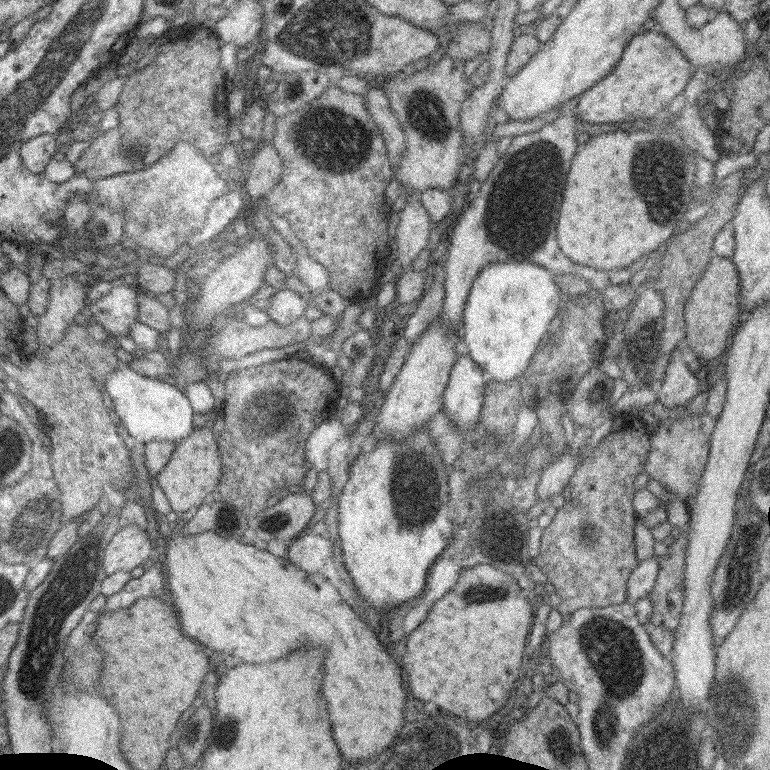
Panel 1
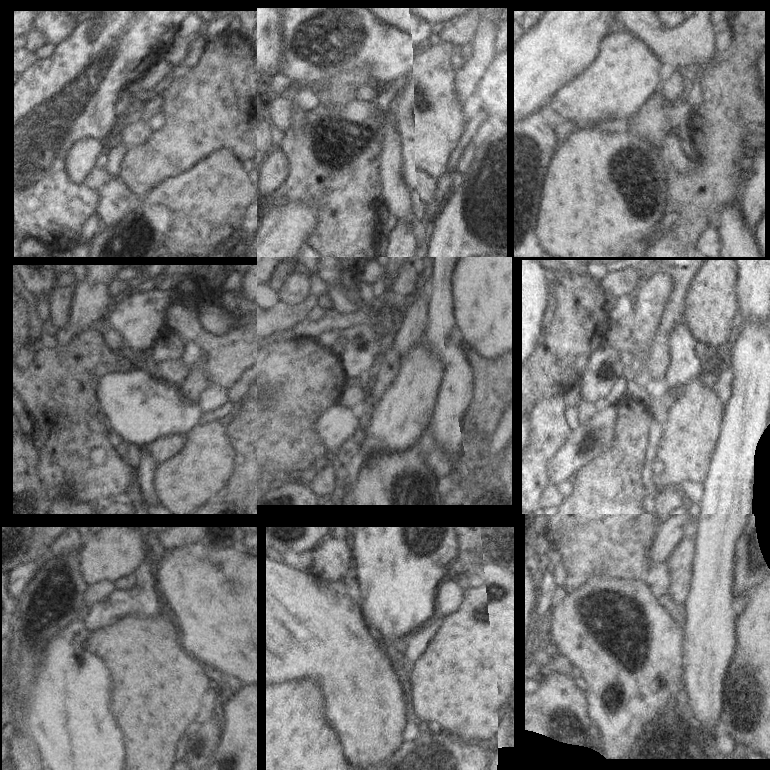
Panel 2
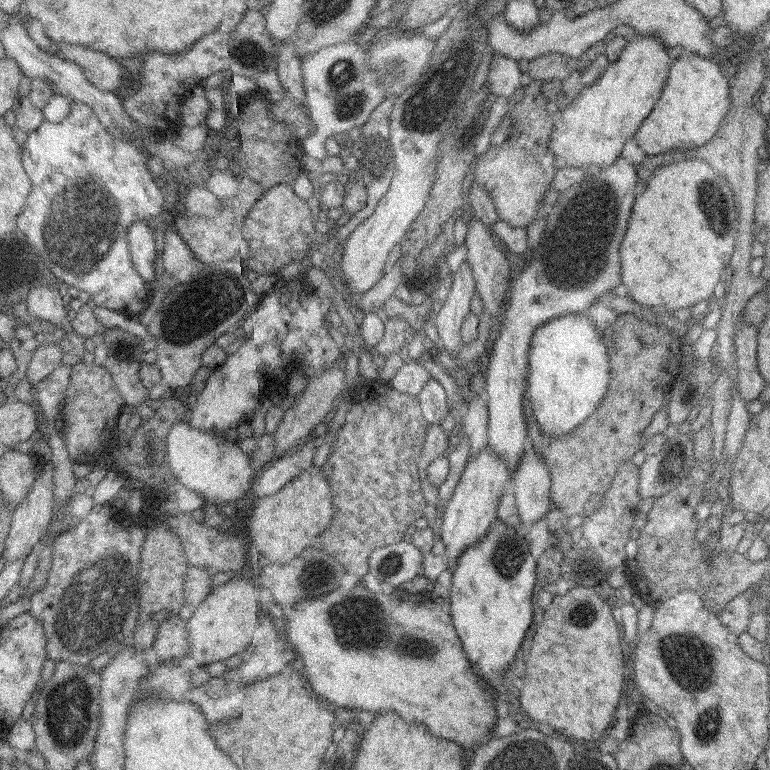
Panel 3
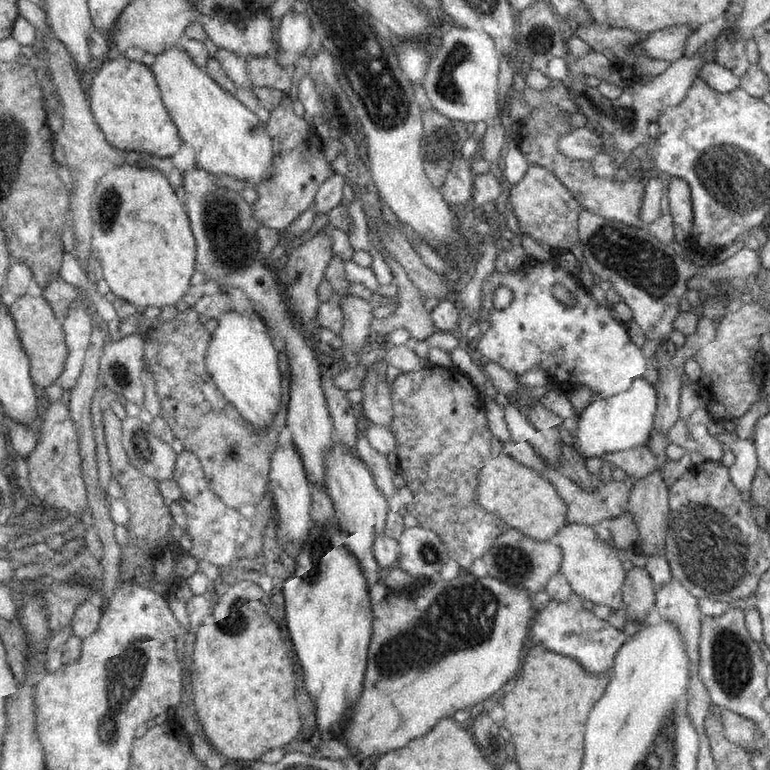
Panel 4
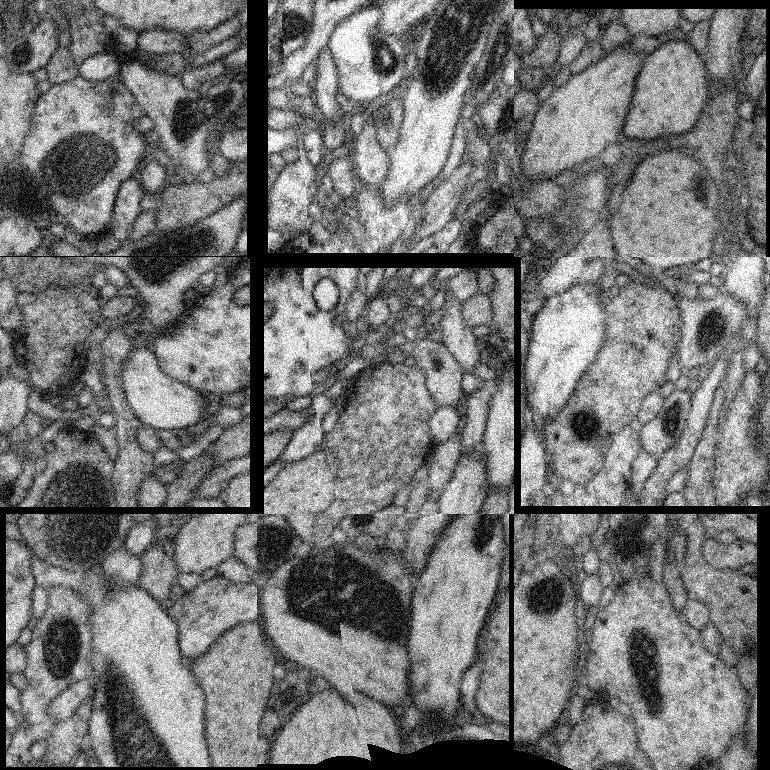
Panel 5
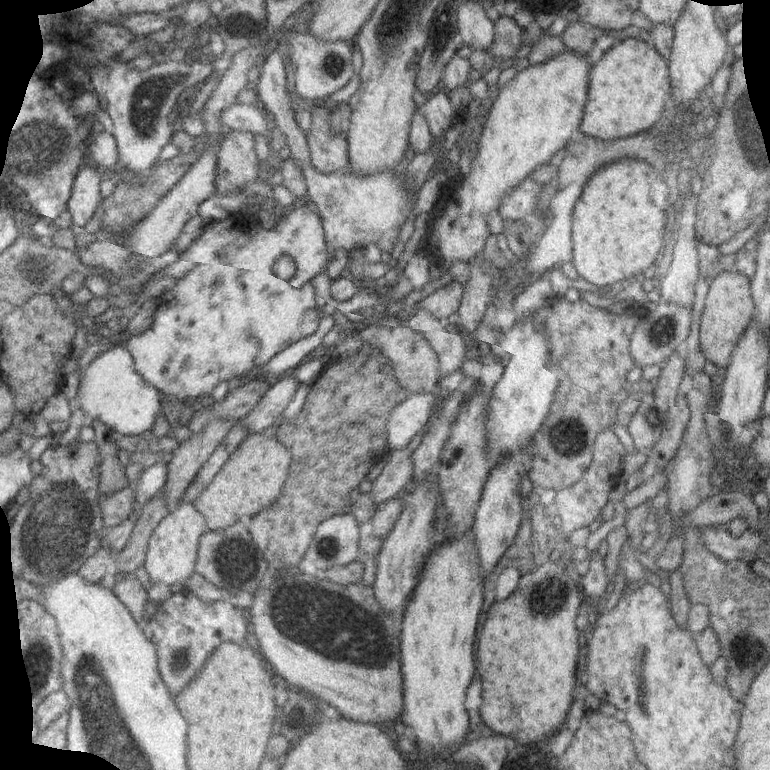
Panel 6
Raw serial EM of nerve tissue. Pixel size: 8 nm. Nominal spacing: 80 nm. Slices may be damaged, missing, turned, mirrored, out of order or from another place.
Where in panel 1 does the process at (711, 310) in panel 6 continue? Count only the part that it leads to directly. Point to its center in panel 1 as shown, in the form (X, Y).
(715, 305)

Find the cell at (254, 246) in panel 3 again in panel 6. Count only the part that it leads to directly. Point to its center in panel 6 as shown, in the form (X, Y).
(237, 158)

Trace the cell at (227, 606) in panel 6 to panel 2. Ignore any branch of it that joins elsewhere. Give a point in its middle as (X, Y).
(143, 601)

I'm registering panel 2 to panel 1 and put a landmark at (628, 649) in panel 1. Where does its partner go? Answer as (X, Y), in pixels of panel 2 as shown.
(640, 625)

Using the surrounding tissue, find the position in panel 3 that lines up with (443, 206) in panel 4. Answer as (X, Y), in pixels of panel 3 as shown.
(371, 213)

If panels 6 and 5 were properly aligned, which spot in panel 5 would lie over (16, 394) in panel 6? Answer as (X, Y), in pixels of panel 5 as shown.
(35, 377)

